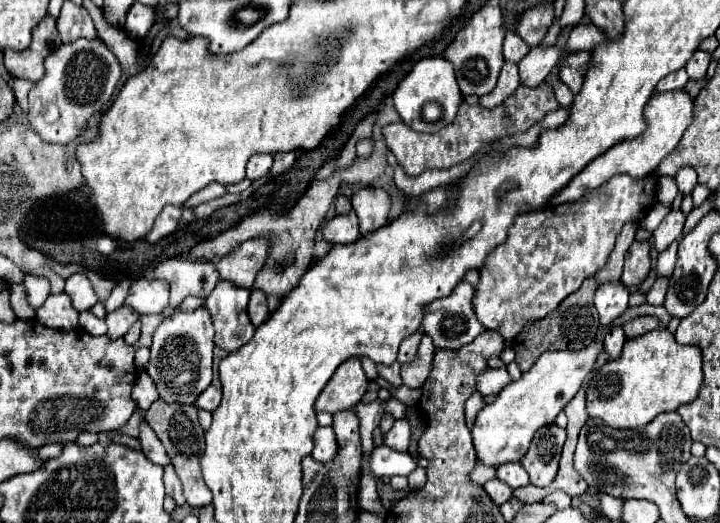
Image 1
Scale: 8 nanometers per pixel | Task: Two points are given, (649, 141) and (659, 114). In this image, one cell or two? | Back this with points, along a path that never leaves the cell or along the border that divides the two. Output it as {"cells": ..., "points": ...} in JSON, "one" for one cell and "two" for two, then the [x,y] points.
{"cells":"one","points":[[668,130]]}

